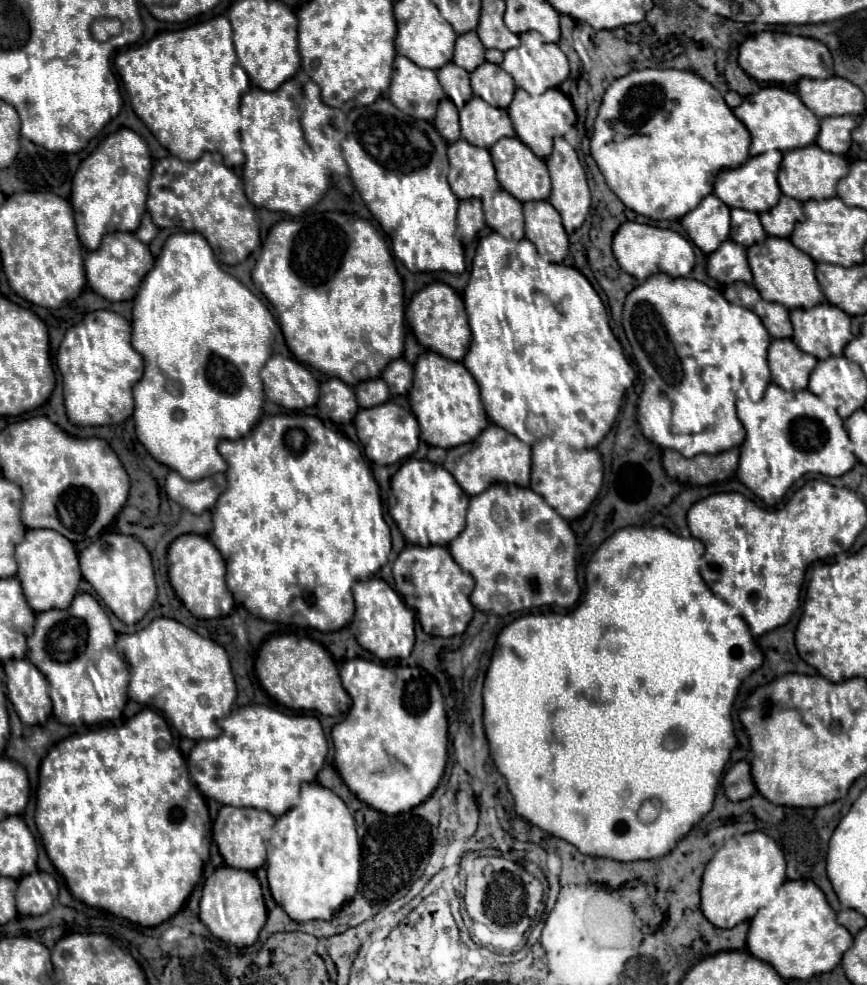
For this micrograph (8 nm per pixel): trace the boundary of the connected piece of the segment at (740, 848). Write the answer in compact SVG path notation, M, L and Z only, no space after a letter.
M752 831L752 833L744 833L744 835L736 835L732 837L722 849L718 849L718 853L710 859L710 863L704 869L704 877L702 877L702 913L706 915L708 921L712 921L712 925L722 927L722 929L730 929L742 921L750 921L758 907L761 908L766 904L762 904L762 900L770 897L775 893L778 887L786 881L786 859L782 849L776 845L776 841L772 837L768 837L762 831Z

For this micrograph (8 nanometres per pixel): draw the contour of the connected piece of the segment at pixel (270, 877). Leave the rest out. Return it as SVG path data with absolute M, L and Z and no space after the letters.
M304 783L296 807L276 819L274 835L268 847L268 859L263 866L267 869L267 880L274 901L280 903L292 919L330 919L342 905L352 899L360 881L360 840L354 817L344 801L320 783Z

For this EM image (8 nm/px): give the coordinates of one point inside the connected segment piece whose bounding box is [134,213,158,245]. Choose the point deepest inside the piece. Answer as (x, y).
(147, 231)

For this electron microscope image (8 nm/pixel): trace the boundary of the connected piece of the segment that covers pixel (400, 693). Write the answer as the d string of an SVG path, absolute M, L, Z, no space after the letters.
M368 659L344 661L340 665L340 677L344 689L352 697L352 707L346 719L332 729L338 773L344 777L348 789L372 809L388 815L410 811L432 795L448 759L448 721L436 679L420 667L388 667Z

